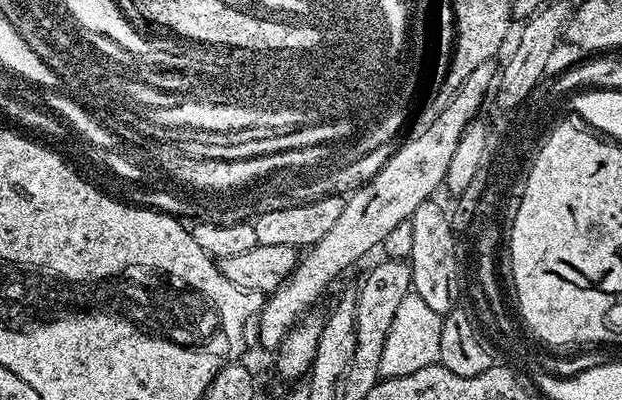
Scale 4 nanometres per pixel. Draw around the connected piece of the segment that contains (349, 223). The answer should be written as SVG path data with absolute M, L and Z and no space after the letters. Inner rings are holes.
M494 63L479 64L479 68L475 68L475 72L467 76L467 80L463 80L447 108L443 108L439 116L429 118L425 130L419 131L414 138L407 139L386 162L384 159L383 165L365 185L345 198L343 216L335 220L335 225L326 232L323 240L308 247L300 255L292 274L266 297L256 323L257 338L263 345L270 348L280 346L281 341L306 313L304 310L328 288L329 282L335 281L364 254L371 253L376 246L378 249L384 243L387 232L409 221L419 204L430 201L438 193L436 190L442 189L451 168L451 160L455 156L455 148L460 144L466 130L474 125L473 117L480 112L481 105L485 102L485 93L488 90L490 93L494 82Z

